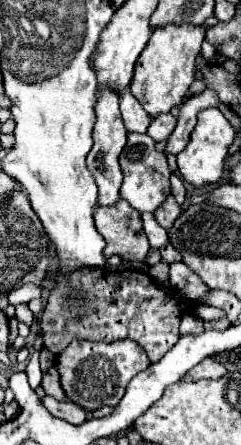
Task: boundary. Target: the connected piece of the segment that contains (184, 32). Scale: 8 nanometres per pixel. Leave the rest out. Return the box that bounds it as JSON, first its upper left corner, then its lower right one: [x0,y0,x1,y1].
[130,25,204,119]

